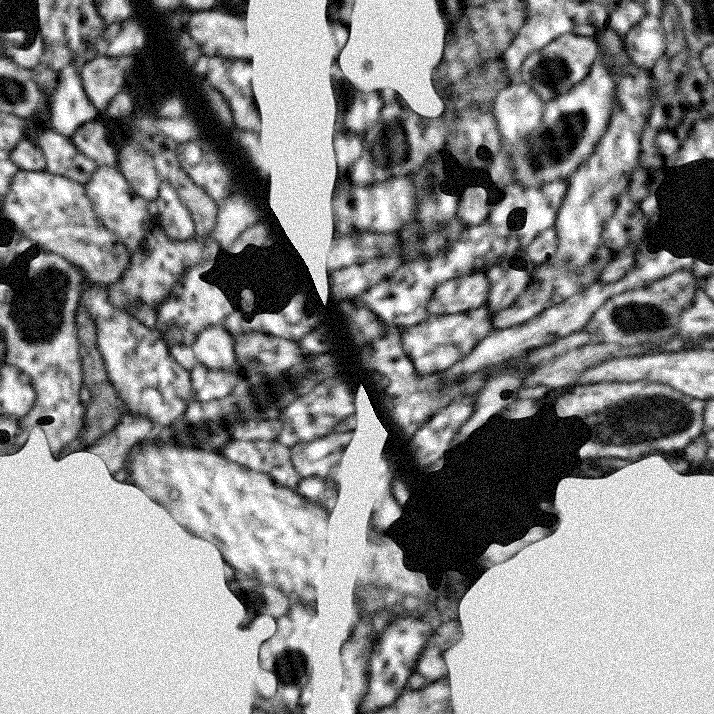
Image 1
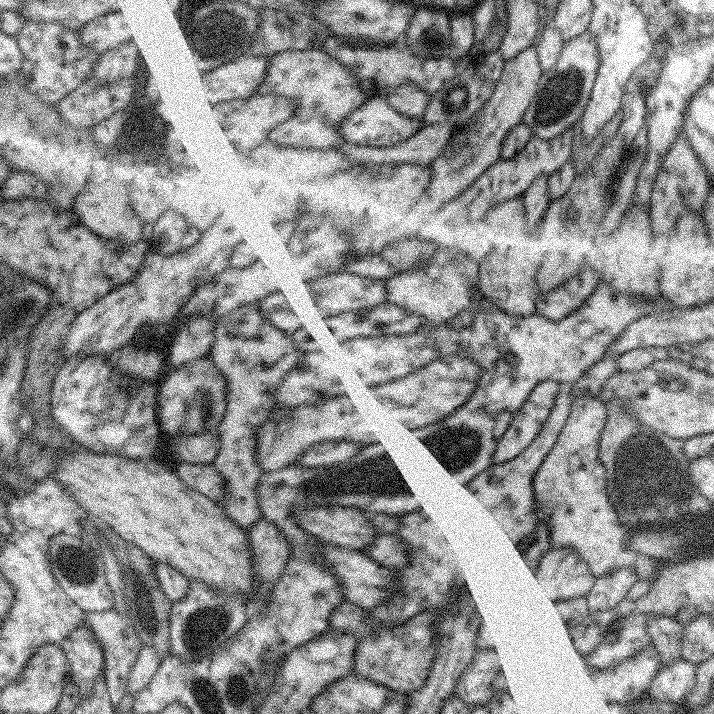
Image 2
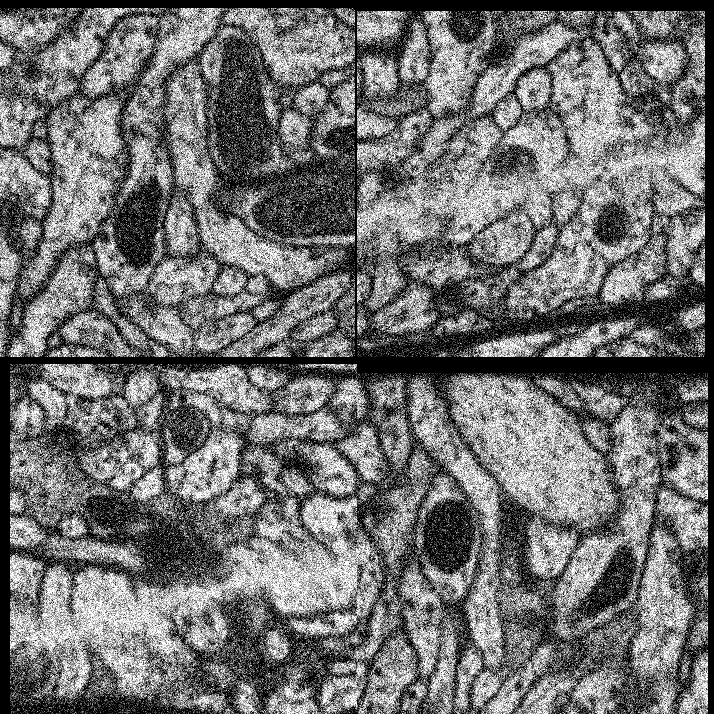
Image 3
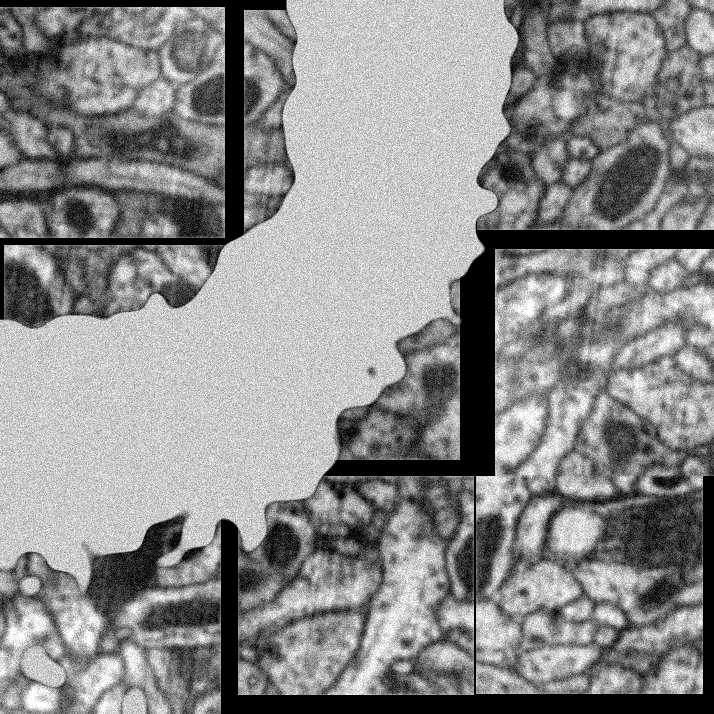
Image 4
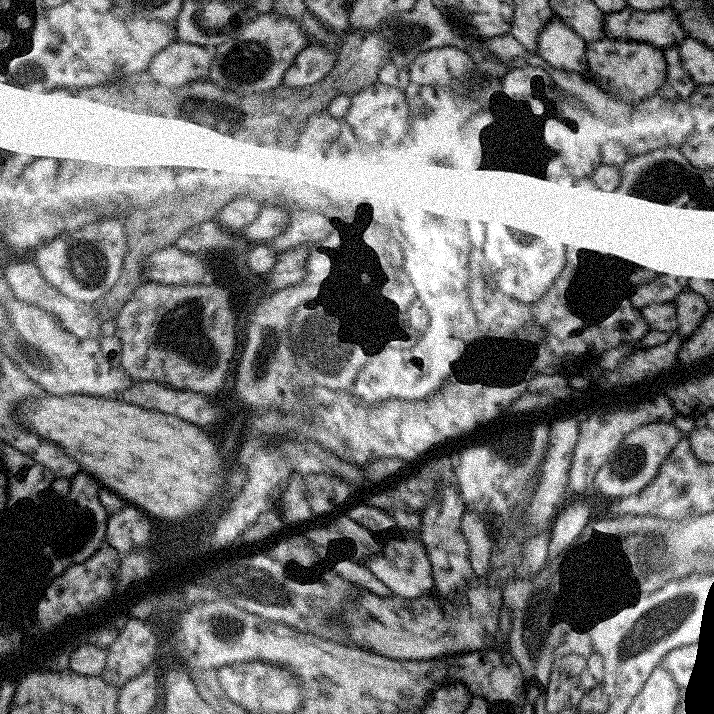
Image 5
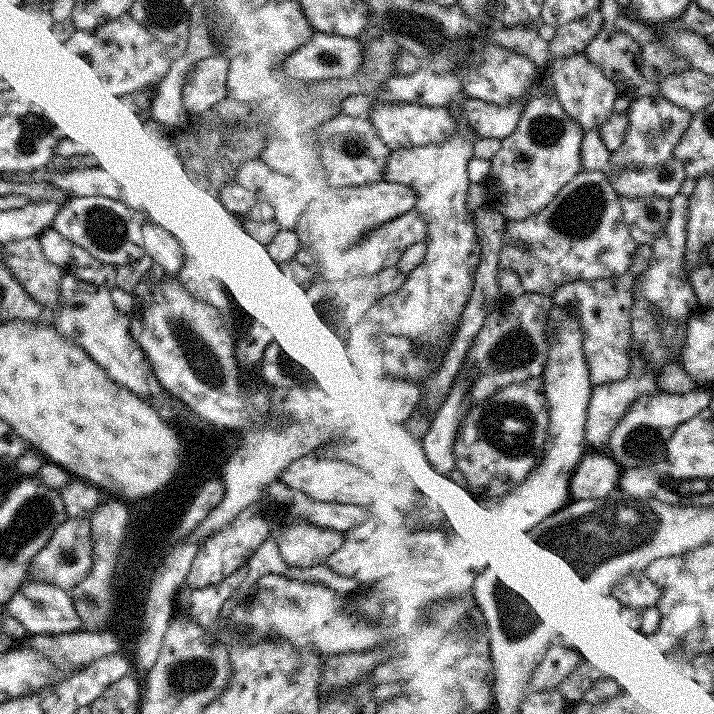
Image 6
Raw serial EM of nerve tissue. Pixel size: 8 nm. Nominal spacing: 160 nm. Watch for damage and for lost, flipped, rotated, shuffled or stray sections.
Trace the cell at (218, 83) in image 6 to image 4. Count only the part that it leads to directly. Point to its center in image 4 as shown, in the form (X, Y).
(157, 100)

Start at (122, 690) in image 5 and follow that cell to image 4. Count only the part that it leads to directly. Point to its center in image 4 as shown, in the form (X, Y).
(114, 704)

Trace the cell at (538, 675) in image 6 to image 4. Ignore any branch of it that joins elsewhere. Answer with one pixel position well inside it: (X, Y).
(543, 628)

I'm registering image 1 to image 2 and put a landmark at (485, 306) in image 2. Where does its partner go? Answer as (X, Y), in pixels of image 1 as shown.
(412, 350)

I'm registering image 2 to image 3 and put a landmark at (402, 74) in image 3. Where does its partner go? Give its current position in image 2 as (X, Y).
(481, 9)

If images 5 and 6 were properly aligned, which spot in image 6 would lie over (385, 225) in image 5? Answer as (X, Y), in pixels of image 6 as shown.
(383, 185)

